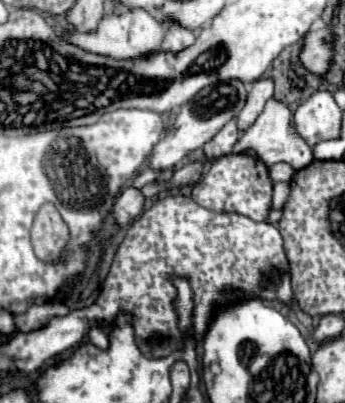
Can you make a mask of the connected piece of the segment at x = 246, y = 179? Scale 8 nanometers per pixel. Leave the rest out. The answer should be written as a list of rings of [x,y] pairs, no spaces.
[[[229,154],[211,164],[211,168],[193,186],[193,200],[215,212],[237,212],[249,216],[255,222],[263,222],[271,210],[271,190],[273,182],[269,178],[267,166],[247,154]]]

